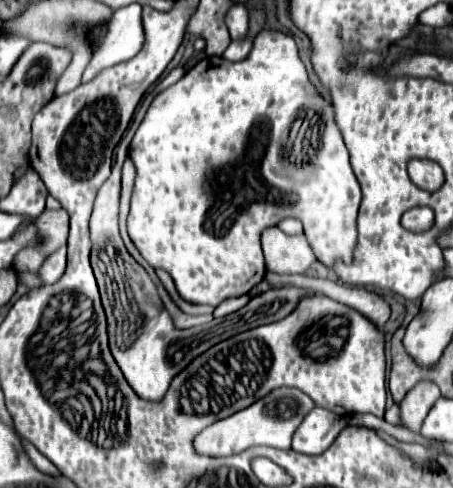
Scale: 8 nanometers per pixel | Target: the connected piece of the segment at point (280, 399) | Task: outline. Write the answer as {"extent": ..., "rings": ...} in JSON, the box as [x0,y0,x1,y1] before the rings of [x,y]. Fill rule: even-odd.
{"extent":[196,387,314,457],"rings":[[[278,387],[272,393],[268,393],[264,399],[256,401],[254,405],[230,415],[228,419],[216,421],[214,425],[206,427],[196,437],[196,451],[210,455],[210,457],[226,457],[234,453],[242,453],[256,445],[276,447],[276,449],[292,449],[292,435],[302,423],[302,419],[308,415],[308,411],[314,407],[314,401],[294,387]],[[290,405],[290,411],[288,411]]]}

